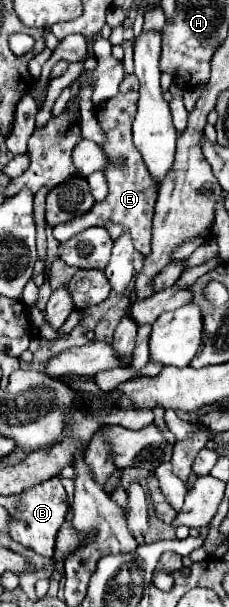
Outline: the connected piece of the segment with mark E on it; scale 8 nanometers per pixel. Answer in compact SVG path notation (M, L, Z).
M129 91L125 95L119 93L117 97L105 103L103 111L97 113L97 119L107 135L103 151L109 157L109 165L105 167L109 195L105 197L105 201L95 203L85 215L79 215L69 223L61 223L53 227L53 237L57 241L67 241L73 235L85 231L87 227L97 225L97 227L105 227L113 241L117 241L123 233L129 233L133 239L133 247L137 251L141 251L143 255L151 253L151 221L153 221L153 205L157 199L157 187L141 159L141 153L135 149L131 139L131 123L133 123L133 115L137 113L137 99L139 99L137 91Z

